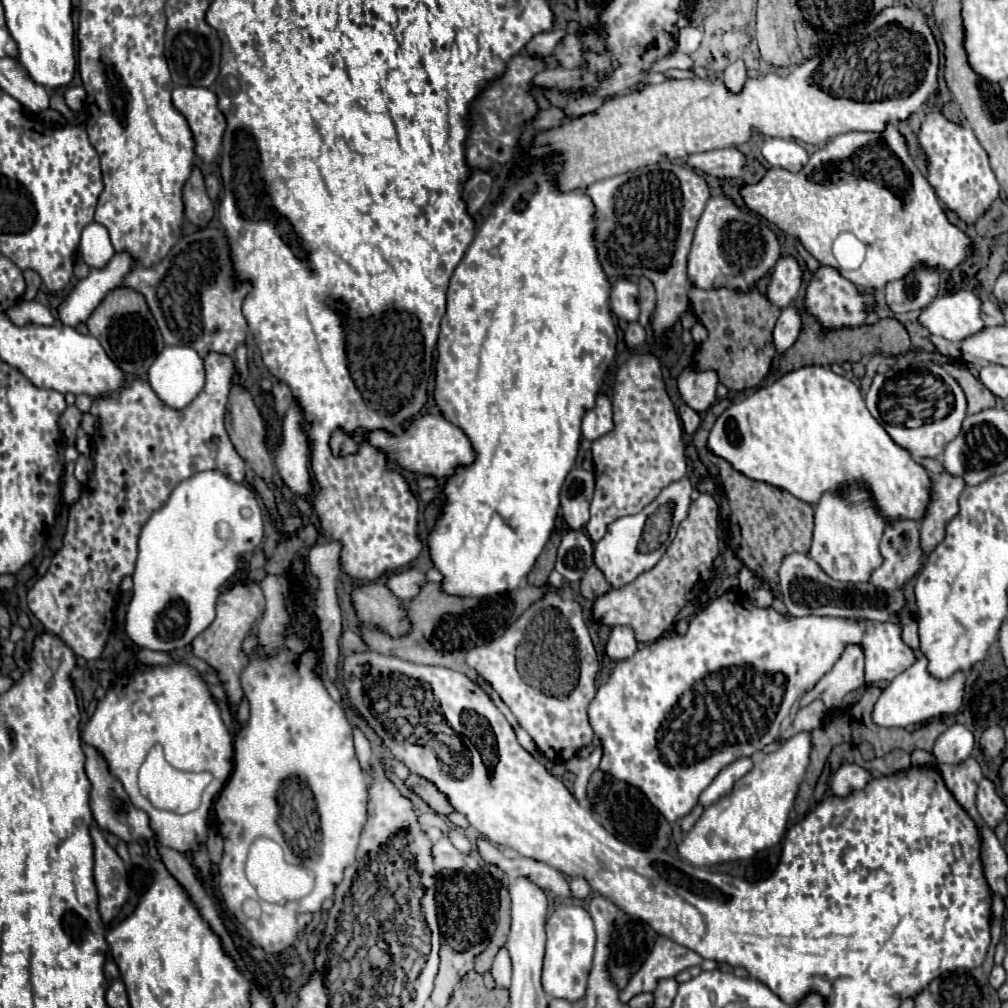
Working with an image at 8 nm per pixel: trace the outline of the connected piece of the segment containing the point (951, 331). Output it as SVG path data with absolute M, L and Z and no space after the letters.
M966 290L940 296L930 302L920 314L920 324L934 336L942 336L950 342L962 342L984 330L982 300Z

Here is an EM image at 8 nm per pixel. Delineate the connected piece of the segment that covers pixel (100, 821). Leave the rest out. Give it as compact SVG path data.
M84 744L84 752L86 752L86 776L88 776L90 784L92 784L90 806L92 806L92 814L94 814L96 824L102 830L106 830L106 832L116 834L124 842L138 842L138 840L150 840L150 838L154 838L154 832L150 830L148 814L144 810L138 810L130 802L130 798L128 798L122 782L108 772L106 760L100 756L100 752L96 748L92 748L92 746L86 746L86 744Z

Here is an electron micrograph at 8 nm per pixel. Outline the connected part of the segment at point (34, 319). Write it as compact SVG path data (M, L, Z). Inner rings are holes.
M22 300L14 308L10 308L6 314L16 326L24 326L28 322L40 324L40 326L52 326L56 322L52 312L46 306L42 306L40 302L26 302L26 300Z

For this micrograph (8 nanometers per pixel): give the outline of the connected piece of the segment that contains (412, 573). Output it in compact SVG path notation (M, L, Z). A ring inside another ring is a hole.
M410 568L398 574L392 574L388 580L388 588L404 602L414 600L420 594L420 588L426 584L426 574L418 568Z

